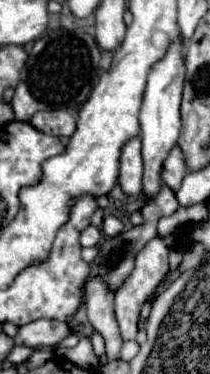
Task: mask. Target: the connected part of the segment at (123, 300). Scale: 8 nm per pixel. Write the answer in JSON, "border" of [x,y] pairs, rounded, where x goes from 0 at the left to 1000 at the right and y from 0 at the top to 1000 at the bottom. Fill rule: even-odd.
{"border":[[[733,634],[724,644],[705,644],[705,655],[657,676],[648,687],[648,714],[619,730],[619,741],[600,746],[590,767],[543,789],[543,810],[552,810],[552,853],[581,885],[581,906],[648,906],[657,890],[657,848],[667,848],[667,826],[676,816],[714,799],[724,778],[743,773],[743,762],[781,746],[781,735],[800,730],[800,660],[781,655],[781,644],[762,634]]]}

